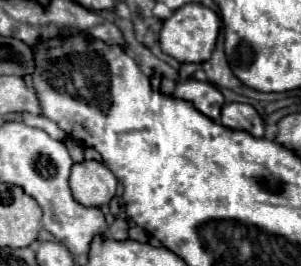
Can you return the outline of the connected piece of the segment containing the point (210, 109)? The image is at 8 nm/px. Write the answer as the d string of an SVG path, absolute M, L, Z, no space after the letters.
M195 79L181 81L181 83L177 83L177 87L171 95L175 99L183 99L183 101L193 103L193 107L197 111L201 111L203 115L207 115L209 119L213 119L213 121L219 119L219 113L223 107L223 95L211 83L201 83Z

